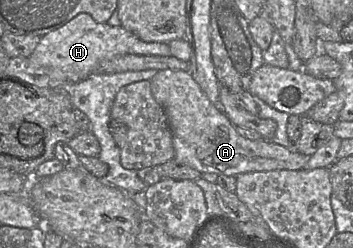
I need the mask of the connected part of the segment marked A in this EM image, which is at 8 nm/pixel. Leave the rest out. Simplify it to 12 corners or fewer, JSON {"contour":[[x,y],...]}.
{"contour":[[159,70],[174,159],[237,176],[310,156],[240,136],[188,71]]}

